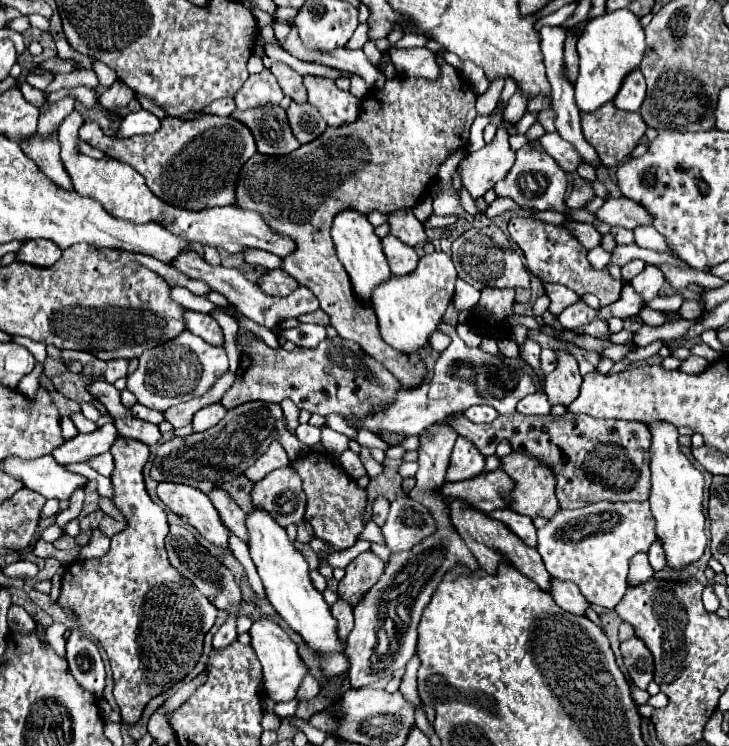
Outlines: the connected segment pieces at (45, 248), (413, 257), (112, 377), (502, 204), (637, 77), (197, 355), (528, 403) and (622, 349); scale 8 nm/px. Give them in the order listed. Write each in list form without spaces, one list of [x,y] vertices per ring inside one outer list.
[[[46,239],[26,241],[16,251],[18,263],[28,263],[28,265],[34,265],[34,267],[52,267],[58,259],[60,259],[60,249]]]
[[[388,234],[382,239],[382,249],[384,255],[388,257],[388,265],[392,269],[392,275],[410,275],[416,269],[418,263],[418,253],[414,247],[402,243],[398,237]]]
[[[112,359],[112,361],[108,361],[108,369],[106,369],[104,377],[106,377],[108,383],[114,383],[116,379],[126,375],[126,369],[128,369],[128,361],[126,359]]]
[[[495,199],[486,210],[485,214],[488,218],[493,219],[500,215],[502,211],[508,211],[508,209],[518,209],[518,205],[510,199]]]
[[[632,71],[624,79],[618,95],[614,97],[614,105],[622,111],[638,111],[644,101],[644,95],[646,95],[644,75],[640,71]]]
[[[184,331],[176,339],[142,353],[138,369],[128,375],[126,389],[136,395],[136,401],[140,405],[156,411],[166,411],[178,403],[194,399],[194,395],[204,395],[226,371],[228,357],[224,347],[208,345],[204,343],[204,339],[192,335],[190,331]]]
[[[538,391],[534,395],[528,395],[524,397],[520,403],[518,403],[518,413],[522,415],[548,415],[550,413],[550,403],[548,403],[548,397],[544,391]]]
[[[613,345],[610,346],[606,349],[604,349],[601,353],[600,356],[601,358],[609,358],[614,362],[617,362],[619,360],[622,360],[625,358],[627,353],[634,349],[633,347],[626,347],[624,345]]]

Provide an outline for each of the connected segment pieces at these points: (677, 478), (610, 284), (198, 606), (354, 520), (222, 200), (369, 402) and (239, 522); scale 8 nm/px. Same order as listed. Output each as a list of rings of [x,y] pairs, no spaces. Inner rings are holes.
[[[650,423],[652,447],[650,447],[650,469],[652,469],[652,493],[650,507],[656,519],[656,535],[662,543],[666,565],[670,569],[682,569],[698,561],[706,549],[704,535],[704,513],[702,513],[702,489],[704,477],[692,463],[682,455],[678,445],[678,431],[670,423]]]
[[[512,217],[508,231],[510,231],[510,237],[516,241],[516,245],[522,249],[528,269],[542,281],[560,283],[560,285],[572,289],[580,297],[586,293],[592,293],[600,299],[602,307],[620,299],[622,283],[612,279],[608,271],[594,269],[588,261],[586,247],[582,247],[580,241],[566,227],[550,225],[540,219],[534,219],[534,217]]]
[[[118,437],[116,443],[112,443],[112,457],[116,463],[110,475],[114,485],[114,505],[126,515],[128,527],[112,537],[110,551],[104,557],[76,561],[66,567],[62,575],[58,605],[62,611],[74,613],[80,625],[106,649],[114,673],[114,699],[120,707],[122,721],[136,723],[142,715],[142,709],[152,697],[182,681],[196,667],[202,655],[204,635],[214,625],[218,609],[192,583],[188,583],[188,579],[184,579],[166,557],[166,513],[152,503],[142,479],[142,467],[148,461],[148,447],[140,441]]]
[[[308,451],[308,455],[300,455],[300,459],[290,459],[290,467],[296,469],[296,473],[302,479],[302,487],[306,493],[306,515],[304,521],[308,521],[314,529],[314,537],[326,541],[330,545],[328,551],[316,551],[318,561],[320,561],[320,575],[326,579],[332,579],[332,567],[324,563],[326,555],[334,551],[344,551],[352,547],[362,529],[364,529],[364,509],[368,503],[366,489],[360,489],[352,477],[348,477],[332,459],[328,453],[318,453],[318,451]]]
[[[202,115],[194,121],[168,117],[162,121],[162,127],[156,133],[134,135],[124,141],[104,135],[96,121],[86,121],[80,127],[80,139],[104,151],[108,157],[134,163],[134,169],[144,175],[146,185],[158,199],[188,211],[202,211],[216,205],[234,205],[238,173],[256,153],[254,137],[246,125],[232,117],[228,119],[216,115]]]
[[[342,337],[324,339],[314,349],[296,347],[294,351],[272,351],[260,339],[240,339],[244,351],[238,367],[236,383],[222,397],[224,409],[234,409],[248,401],[280,403],[282,399],[292,399],[300,409],[318,415],[340,415],[344,419],[364,419],[370,413],[386,411],[388,403],[396,401],[402,389],[398,379],[386,371],[382,363],[376,363],[370,355],[364,355],[356,341],[346,341]]]
[[[212,489],[208,493],[212,505],[216,507],[216,511],[220,513],[224,525],[228,529],[232,529],[244,543],[248,543],[248,531],[244,527],[244,513],[242,509],[230,499],[230,495],[224,489]]]

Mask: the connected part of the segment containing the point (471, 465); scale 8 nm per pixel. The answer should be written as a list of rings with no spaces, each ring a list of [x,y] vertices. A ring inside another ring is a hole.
[[[458,437],[448,465],[448,481],[466,481],[480,475],[482,471],[484,457],[476,451],[476,447],[468,439]]]

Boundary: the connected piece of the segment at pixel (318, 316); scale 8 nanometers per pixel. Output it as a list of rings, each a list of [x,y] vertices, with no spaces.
[[[321,308],[312,313],[300,315],[300,317],[298,317],[298,321],[300,321],[300,323],[314,323],[323,326],[330,325],[330,319],[328,315],[326,315]]]

